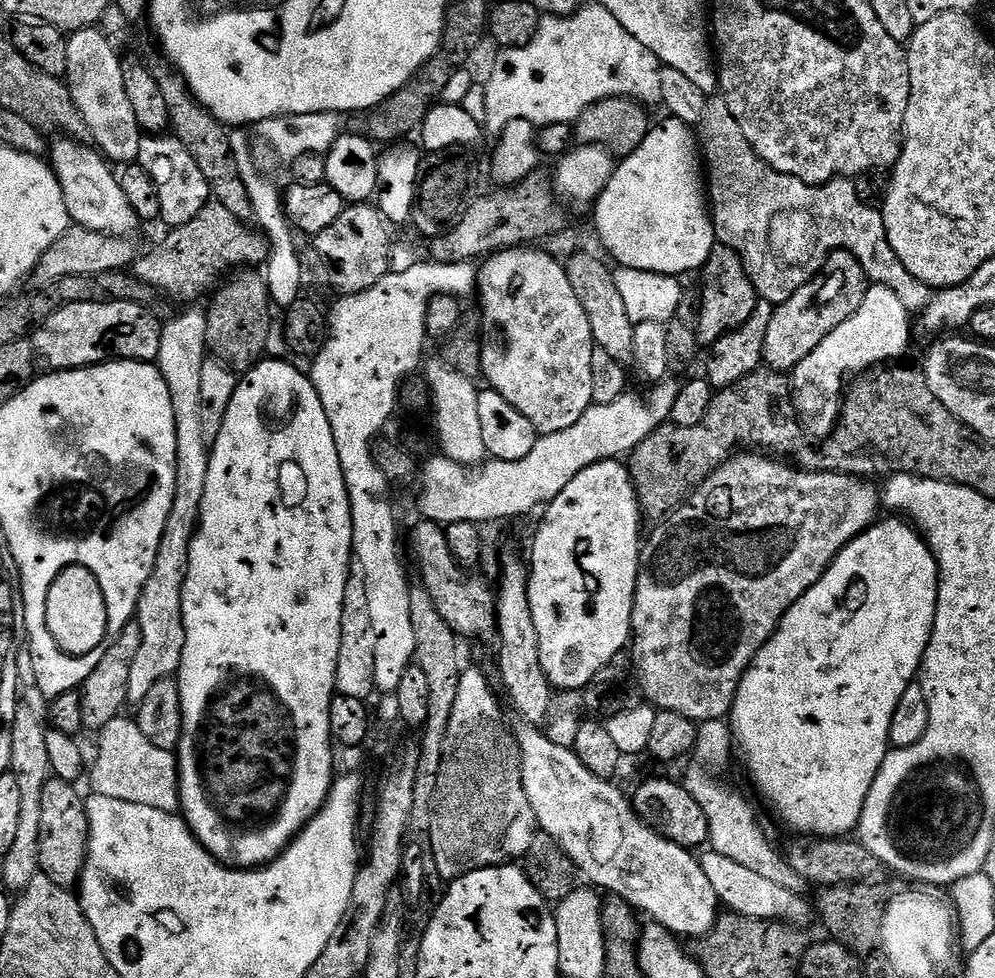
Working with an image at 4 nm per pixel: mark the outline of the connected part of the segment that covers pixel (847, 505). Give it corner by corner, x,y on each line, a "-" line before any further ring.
752,450
729,456
718,471
712,472
702,481
700,487
689,495
685,503
653,527
656,529
649,540
647,537
643,541
640,549
640,569
636,579
636,601
632,607
630,641
634,680
639,691
641,688
649,696
645,697
657,709
674,710
697,722
723,721
732,711
732,703
740,679
744,677
744,671
750,667
758,650
762,650
764,643
776,632
776,627
780,625
780,620
788,613
790,606
794,606
794,602
798,602
798,598
802,598
802,594
806,594
806,590
810,590
810,586
814,586
814,582
822,578
822,574
832,565
833,558
843,550
849,540
853,540
855,536
877,523
876,511
881,511
882,496
872,484
875,483
864,478
845,476
843,472
806,472
783,459
773,458
768,454
757,454

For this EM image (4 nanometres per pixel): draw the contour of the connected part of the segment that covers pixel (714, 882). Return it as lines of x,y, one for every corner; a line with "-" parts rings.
708,850
703,855
699,857
702,870
706,874
706,878
710,878
710,886
714,886
716,899
723,907
725,904
725,909
734,911
739,916
791,922
796,926
803,925
809,919
810,904
808,910
807,899
803,895
791,893
785,887
771,883
769,879
754,874
753,871
749,871
749,868
743,867
741,863
734,862
731,858
724,858
722,854

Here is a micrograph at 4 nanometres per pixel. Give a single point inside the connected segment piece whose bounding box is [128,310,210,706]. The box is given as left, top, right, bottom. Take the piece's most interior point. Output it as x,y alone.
183,350

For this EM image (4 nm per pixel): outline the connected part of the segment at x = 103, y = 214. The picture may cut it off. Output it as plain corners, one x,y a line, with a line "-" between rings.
60,138
60,141
56,145
53,143
50,148
50,157
52,156
50,167
62,186
69,221
82,228
109,232
112,236
132,234
132,231
136,228
138,213
130,206
130,202
126,202
126,194
122,194
122,186
113,165
95,147
89,146
87,143
85,143
86,145
80,143
84,142
76,138

